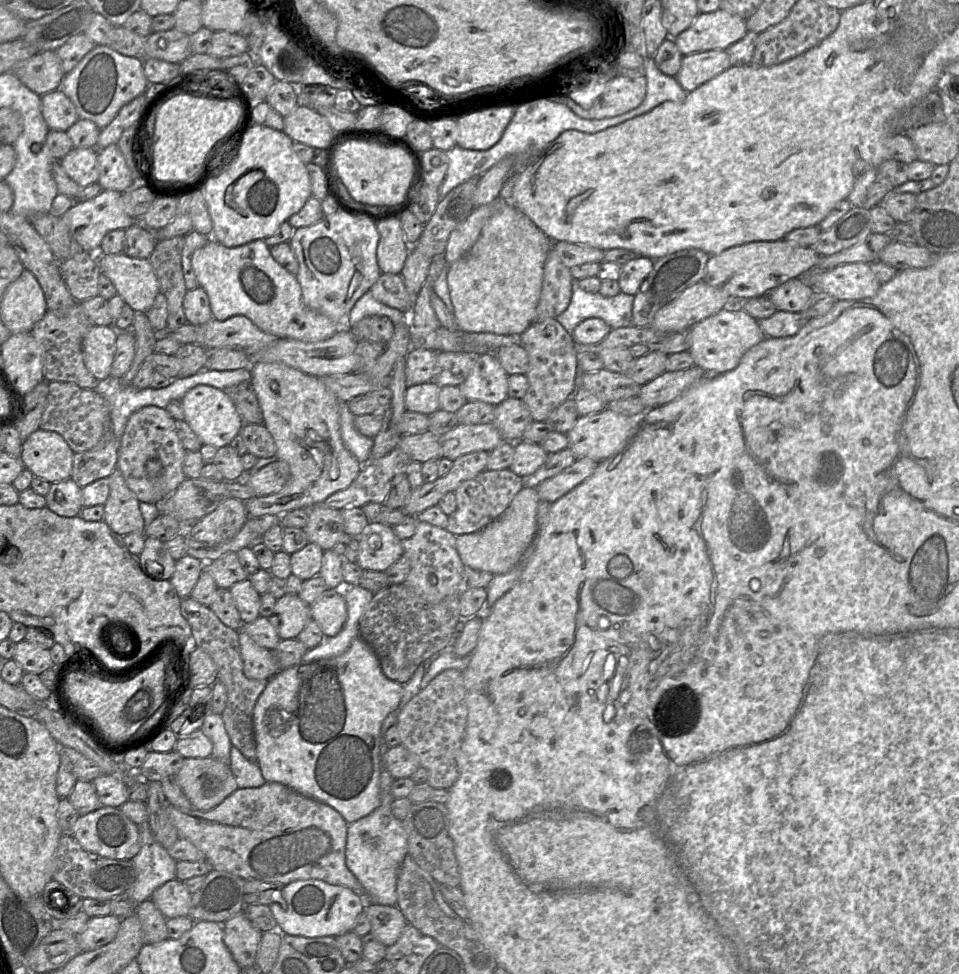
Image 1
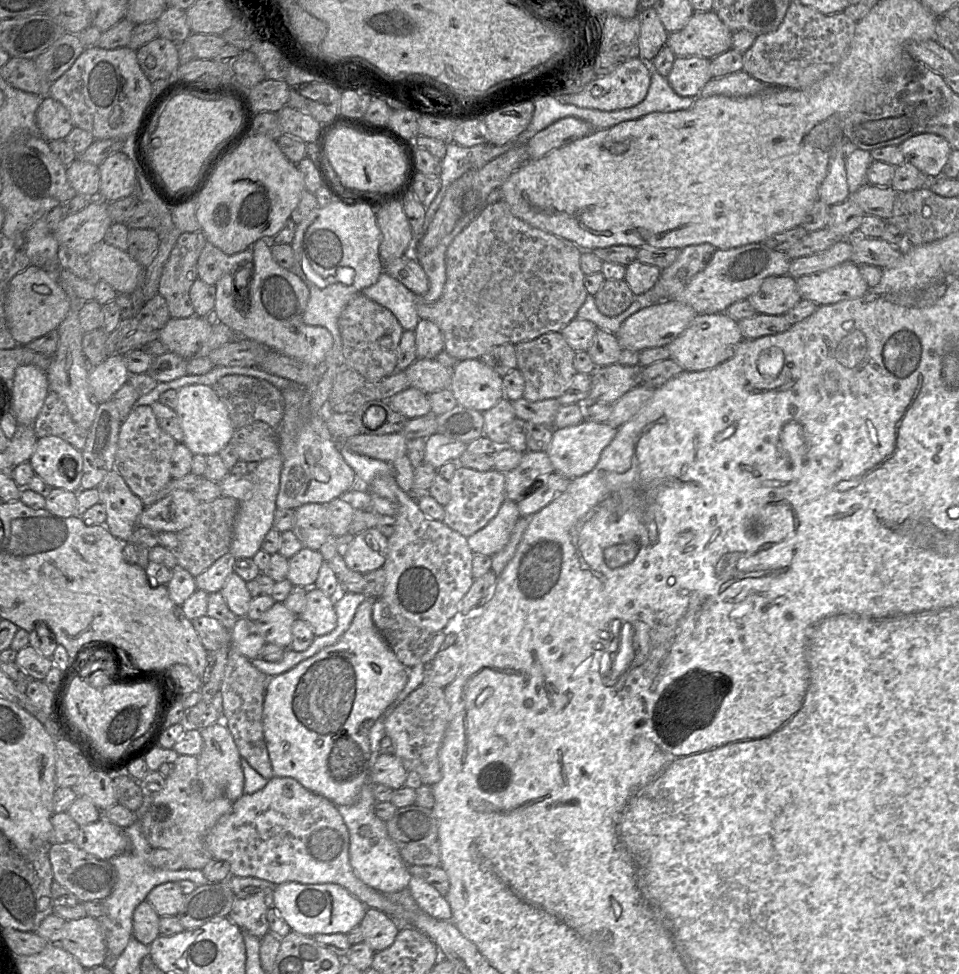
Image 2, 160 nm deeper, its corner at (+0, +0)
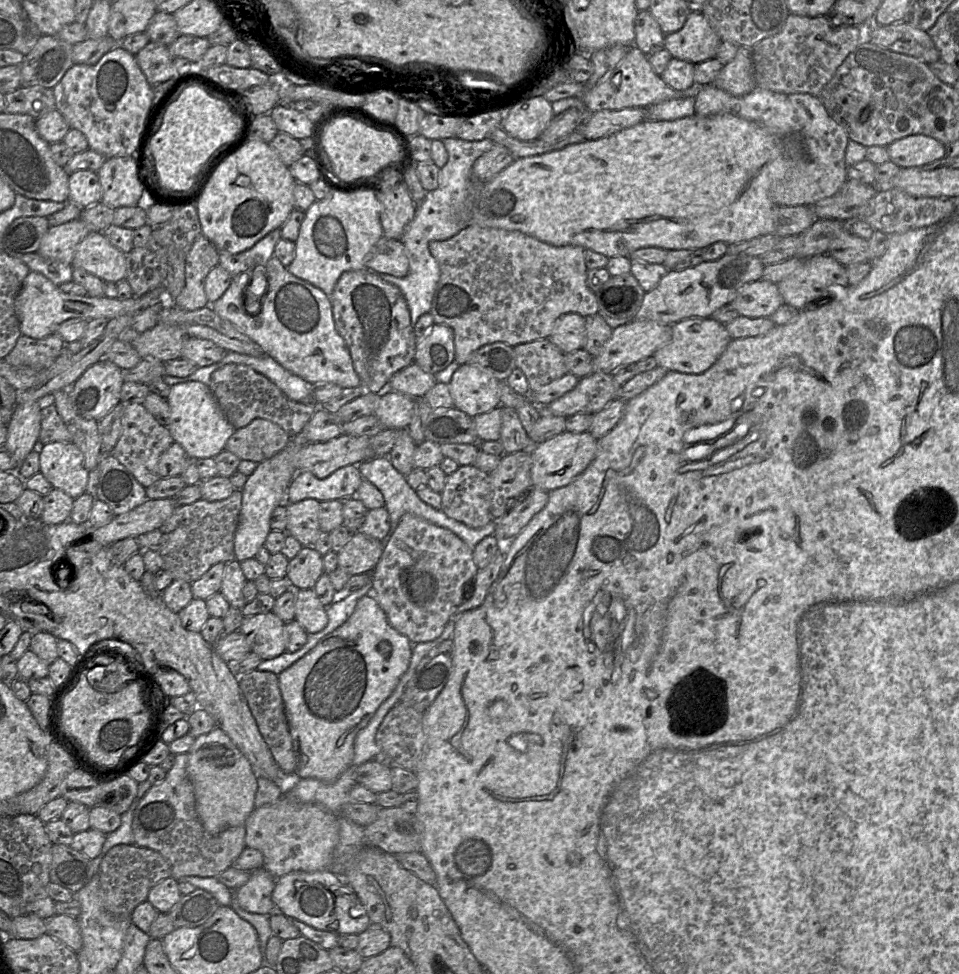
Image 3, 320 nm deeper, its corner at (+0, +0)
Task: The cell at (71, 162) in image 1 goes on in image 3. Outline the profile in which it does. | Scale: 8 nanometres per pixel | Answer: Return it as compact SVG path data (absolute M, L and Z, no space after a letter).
M78 170L69 175L69 201L81 208L90 207L102 198L102 186L97 172Z

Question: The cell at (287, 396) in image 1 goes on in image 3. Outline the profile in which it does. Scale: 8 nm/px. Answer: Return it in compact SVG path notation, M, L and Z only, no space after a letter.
M357 465L341 467L324 479L310 472L296 473L288 487L286 503L304 499L323 502L355 497L362 478Z

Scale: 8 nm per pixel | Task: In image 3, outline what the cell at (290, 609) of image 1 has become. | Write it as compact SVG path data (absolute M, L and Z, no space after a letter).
M273 611L244 617L239 631L247 638L250 651L262 660L287 651L286 623Z

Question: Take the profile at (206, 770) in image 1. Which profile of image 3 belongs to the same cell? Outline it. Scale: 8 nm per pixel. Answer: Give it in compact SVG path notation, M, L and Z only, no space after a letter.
M188 753L175 755L172 768L160 784L154 784L139 801L132 819L132 834L134 844L160 853L170 864L174 879L186 876L218 877L220 873L233 866L235 860L246 848L245 827L230 827L218 834L210 834L205 830L196 812L195 793L187 773Z

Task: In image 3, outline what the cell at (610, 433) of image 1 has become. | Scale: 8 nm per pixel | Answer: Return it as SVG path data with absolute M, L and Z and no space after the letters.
M564 431L544 442L530 447L532 457L532 488L550 492L568 485L580 475L593 461L597 451L598 439L589 431L573 433Z

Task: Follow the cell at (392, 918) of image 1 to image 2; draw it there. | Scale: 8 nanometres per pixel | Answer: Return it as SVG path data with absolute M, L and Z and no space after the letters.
M367 908L360 922L365 942L374 952L389 947L399 931L398 923L375 908Z

